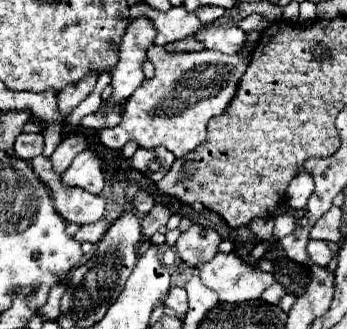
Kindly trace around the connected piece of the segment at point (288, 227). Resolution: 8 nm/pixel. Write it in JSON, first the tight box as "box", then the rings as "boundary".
{"box":[273,209,305,239],"boundary":[[[299,209],[297,211],[288,211],[282,215],[275,217],[273,235],[276,237],[276,239],[282,239],[289,233],[292,233],[295,230],[295,220],[297,218],[304,217],[305,214],[305,209]]]}

